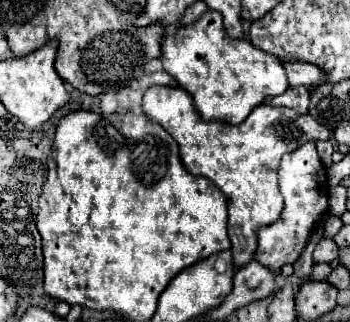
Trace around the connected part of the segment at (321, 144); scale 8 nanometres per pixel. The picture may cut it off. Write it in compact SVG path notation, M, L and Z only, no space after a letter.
M318 141L316 143L316 147L318 147L318 155L320 155L320 159L322 159L322 163L326 165L326 167L332 167L332 143L330 141Z

